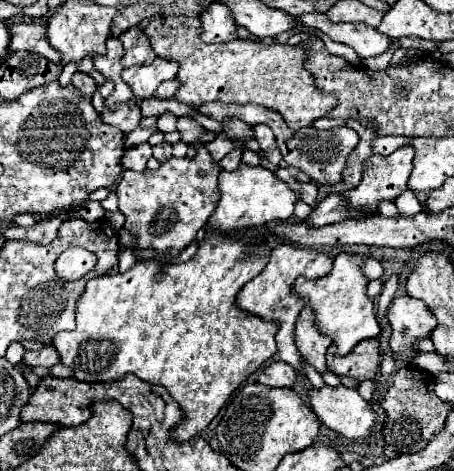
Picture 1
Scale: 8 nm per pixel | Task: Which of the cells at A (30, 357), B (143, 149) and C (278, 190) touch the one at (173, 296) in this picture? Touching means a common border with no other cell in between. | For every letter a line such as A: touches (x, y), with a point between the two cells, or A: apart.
A: touches (57, 352)
B: apart
C: touches (216, 230)

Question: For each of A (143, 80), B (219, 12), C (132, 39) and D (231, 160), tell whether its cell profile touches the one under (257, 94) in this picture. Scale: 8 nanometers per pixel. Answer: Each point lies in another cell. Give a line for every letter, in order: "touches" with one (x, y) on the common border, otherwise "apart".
A: touches (171, 61)
B: touches (210, 42)
C: touches (148, 41)
D: apart

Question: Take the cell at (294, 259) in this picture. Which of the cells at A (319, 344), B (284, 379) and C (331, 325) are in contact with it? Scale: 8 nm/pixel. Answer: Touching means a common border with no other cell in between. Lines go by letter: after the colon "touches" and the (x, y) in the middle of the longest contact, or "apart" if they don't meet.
A: touches (294, 335)
B: touches (291, 367)
C: touches (309, 279)

